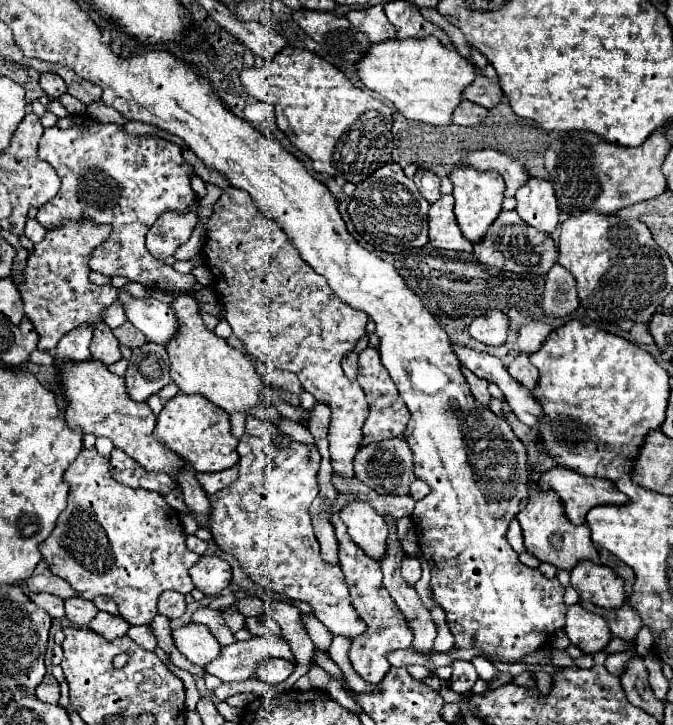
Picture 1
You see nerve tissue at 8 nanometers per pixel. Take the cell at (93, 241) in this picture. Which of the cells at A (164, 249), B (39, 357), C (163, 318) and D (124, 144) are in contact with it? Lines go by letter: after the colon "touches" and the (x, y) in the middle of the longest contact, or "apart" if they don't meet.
A: apart
B: touches (44, 350)
C: touches (131, 295)
D: touches (92, 221)

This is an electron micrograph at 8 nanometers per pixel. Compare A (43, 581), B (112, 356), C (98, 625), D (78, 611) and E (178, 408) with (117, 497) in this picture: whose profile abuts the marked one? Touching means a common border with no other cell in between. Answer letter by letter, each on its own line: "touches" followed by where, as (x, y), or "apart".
A: touches (60, 576)
B: apart
C: touches (124, 619)
D: touches (84, 598)
E: apart

